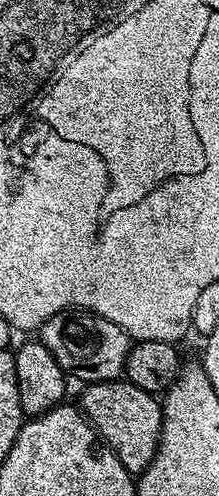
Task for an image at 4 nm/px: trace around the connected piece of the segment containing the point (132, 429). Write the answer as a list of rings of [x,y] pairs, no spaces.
[[[127,380],[89,382],[81,390],[84,391],[78,401],[79,409],[92,423],[104,445],[116,453],[118,460],[122,460],[122,468],[126,468],[133,476],[143,474],[160,446],[164,415],[161,399]]]

